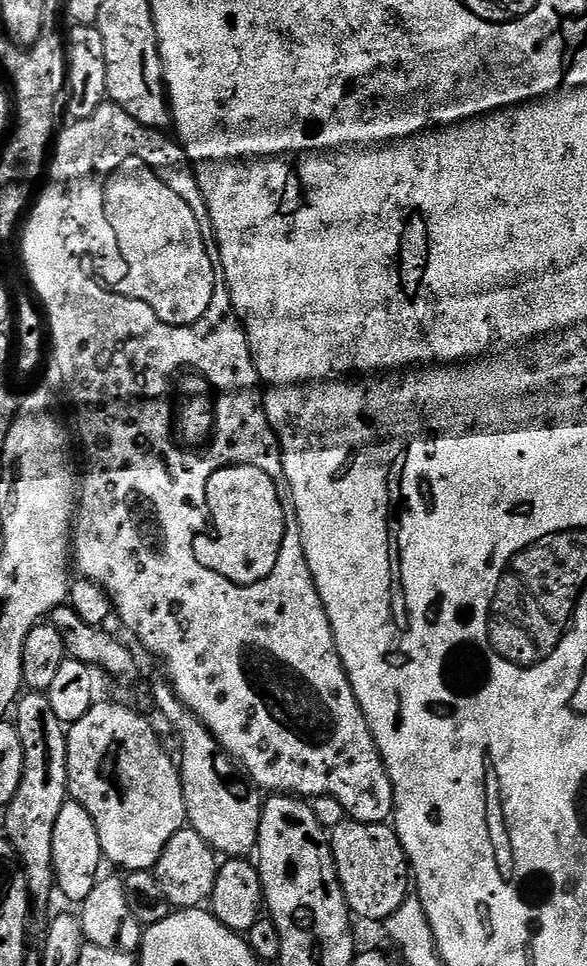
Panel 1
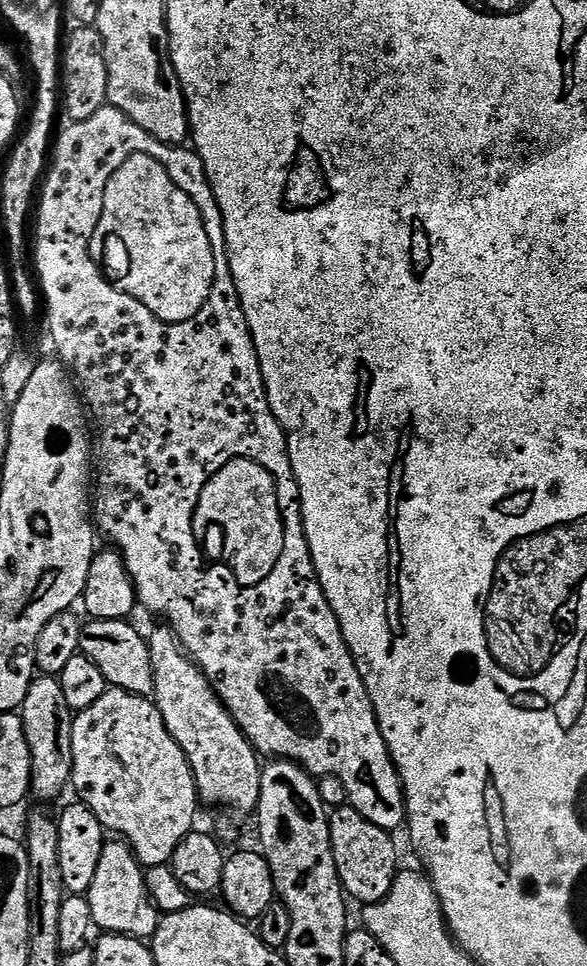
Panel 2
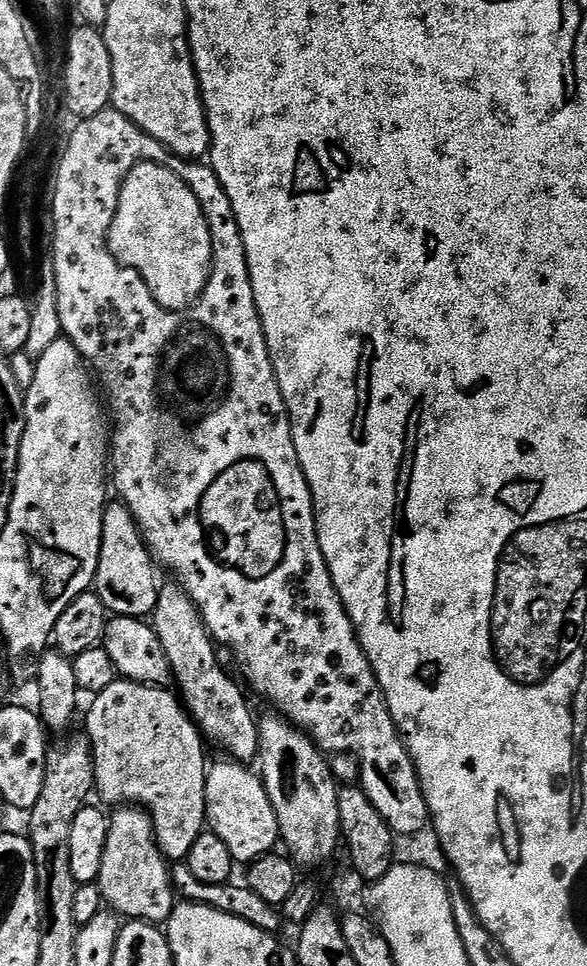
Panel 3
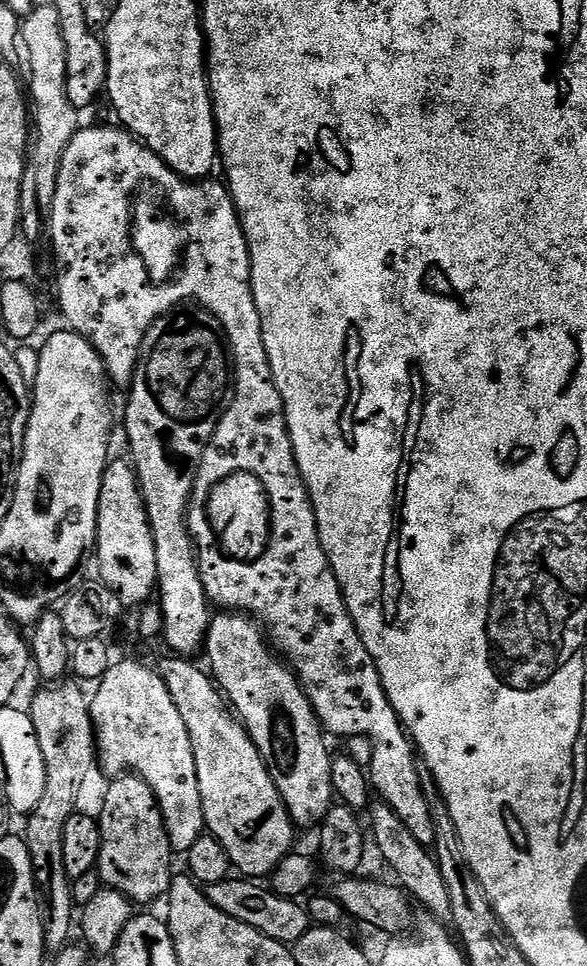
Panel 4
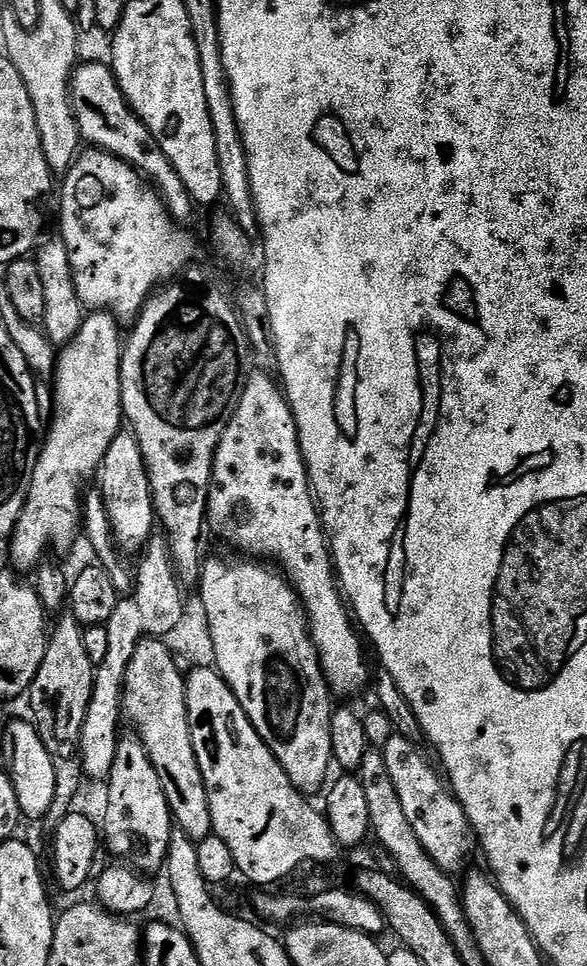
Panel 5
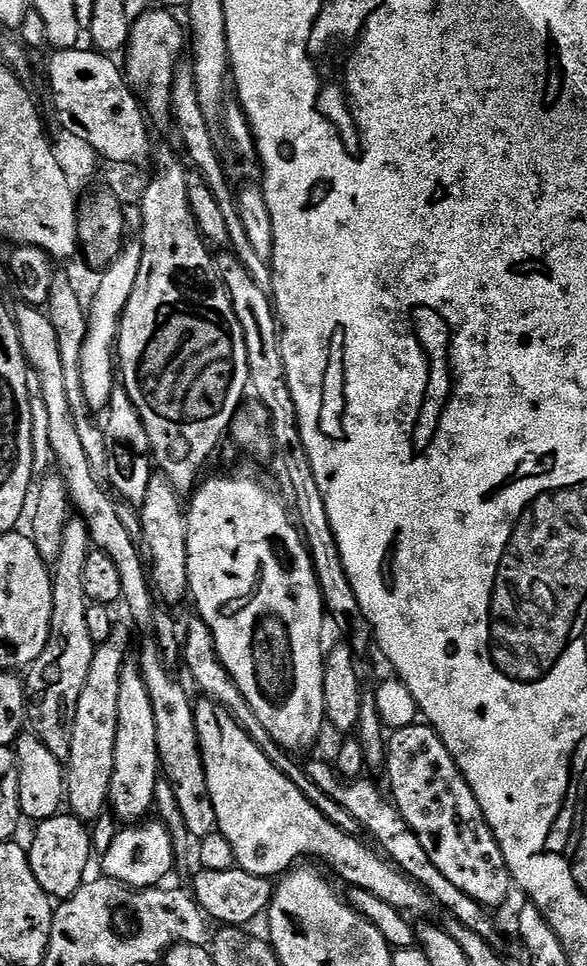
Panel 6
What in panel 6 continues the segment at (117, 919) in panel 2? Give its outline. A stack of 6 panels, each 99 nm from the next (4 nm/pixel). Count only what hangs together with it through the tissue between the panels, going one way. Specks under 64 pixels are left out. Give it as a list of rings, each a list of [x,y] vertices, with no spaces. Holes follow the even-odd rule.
[[[125,663],[118,686],[118,738],[114,738],[114,778],[110,782],[108,803],[117,821],[135,826],[156,806],[156,787],[162,779],[158,750],[158,722],[154,722],[154,702],[146,690],[139,663]]]

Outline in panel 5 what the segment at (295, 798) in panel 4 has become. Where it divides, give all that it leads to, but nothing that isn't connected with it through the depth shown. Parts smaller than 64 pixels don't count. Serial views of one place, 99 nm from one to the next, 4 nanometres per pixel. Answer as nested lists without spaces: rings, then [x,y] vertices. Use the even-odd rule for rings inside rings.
[[[224,560],[203,561],[198,597],[209,615],[210,636],[214,642],[214,654],[217,655],[214,667],[230,686],[234,698],[238,698],[242,710],[246,710],[262,742],[274,754],[282,770],[286,770],[292,785],[305,794],[313,794],[319,790],[328,772],[328,764],[333,763],[330,742],[333,697],[320,668],[320,655],[308,635],[308,618],[296,589],[279,571],[271,572],[264,565],[267,563],[256,563],[260,564],[251,564],[248,560],[232,565]]]

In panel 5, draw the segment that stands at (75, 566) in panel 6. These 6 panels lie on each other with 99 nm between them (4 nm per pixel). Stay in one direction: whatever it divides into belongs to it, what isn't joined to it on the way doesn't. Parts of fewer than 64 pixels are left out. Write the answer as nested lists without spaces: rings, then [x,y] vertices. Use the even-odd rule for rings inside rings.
[[[71,614],[61,615],[60,618],[48,637],[46,658],[26,693],[26,701],[32,707],[30,722],[42,738],[42,746],[46,746],[46,754],[50,754],[50,762],[54,765],[54,802],[50,802],[46,817],[47,823],[52,826],[60,824],[62,818],[73,811],[75,804],[72,803],[80,787],[86,784],[80,743],[94,675],[93,662],[83,646],[84,628]]]

